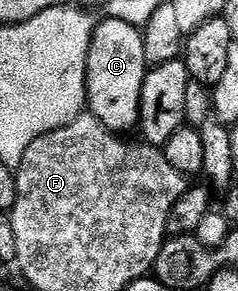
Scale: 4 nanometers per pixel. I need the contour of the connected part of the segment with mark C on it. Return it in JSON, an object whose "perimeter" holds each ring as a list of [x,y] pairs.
{"perimeter":[[[103,18],[95,26],[86,62],[86,102],[94,115],[109,131],[130,133],[140,117],[140,93],[148,70],[143,32],[133,23]]]}

